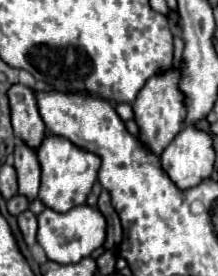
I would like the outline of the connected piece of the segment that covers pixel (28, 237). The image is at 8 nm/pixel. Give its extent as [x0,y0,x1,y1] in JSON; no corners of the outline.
[17,209,37,247]

